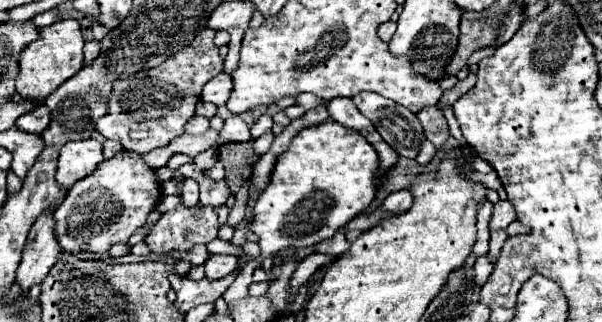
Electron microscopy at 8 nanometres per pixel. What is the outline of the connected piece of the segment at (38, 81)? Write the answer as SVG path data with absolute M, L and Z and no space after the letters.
M60 19L58 23L40 29L40 37L32 41L20 57L20 75L16 79L16 91L26 101L44 101L54 89L58 89L66 79L70 79L84 65L84 37L76 19Z

